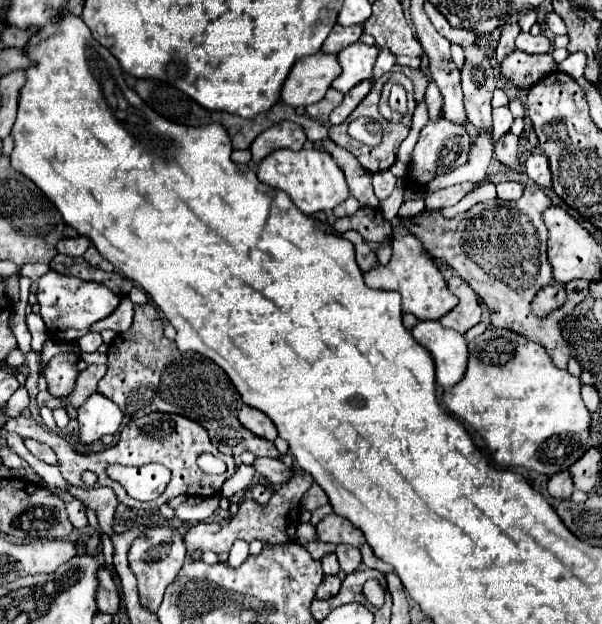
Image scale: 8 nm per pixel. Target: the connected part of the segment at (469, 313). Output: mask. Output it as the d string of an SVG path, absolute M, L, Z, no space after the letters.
M452 277L448 281L448 289L460 299L460 303L448 315L444 315L440 319L440 323L444 327L456 329L460 333L466 333L470 327L474 327L482 319L480 297L478 297L478 293L462 277Z

